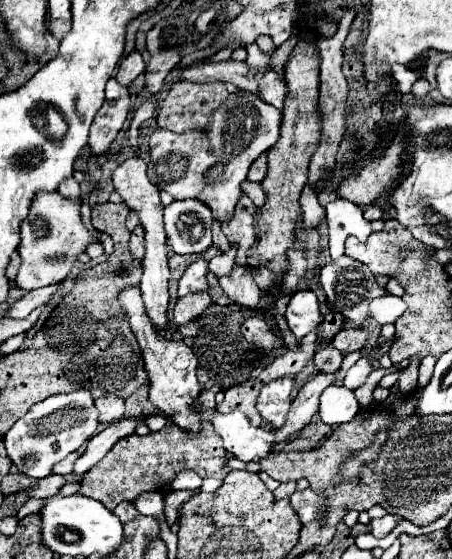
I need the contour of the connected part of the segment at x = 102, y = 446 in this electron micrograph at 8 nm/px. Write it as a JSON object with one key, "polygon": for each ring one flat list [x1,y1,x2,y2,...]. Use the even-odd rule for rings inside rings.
{"polygon":[[127,417,127,419,121,419,117,423,111,423,107,429,103,429,101,433,97,433,89,443,87,443,87,449,85,453,77,459,75,463,75,471,73,471,73,477,79,479,81,473,87,473,95,463,99,463,107,453,109,449,123,437,127,435,133,435,137,431,137,425,139,423,145,423,147,417]]}

